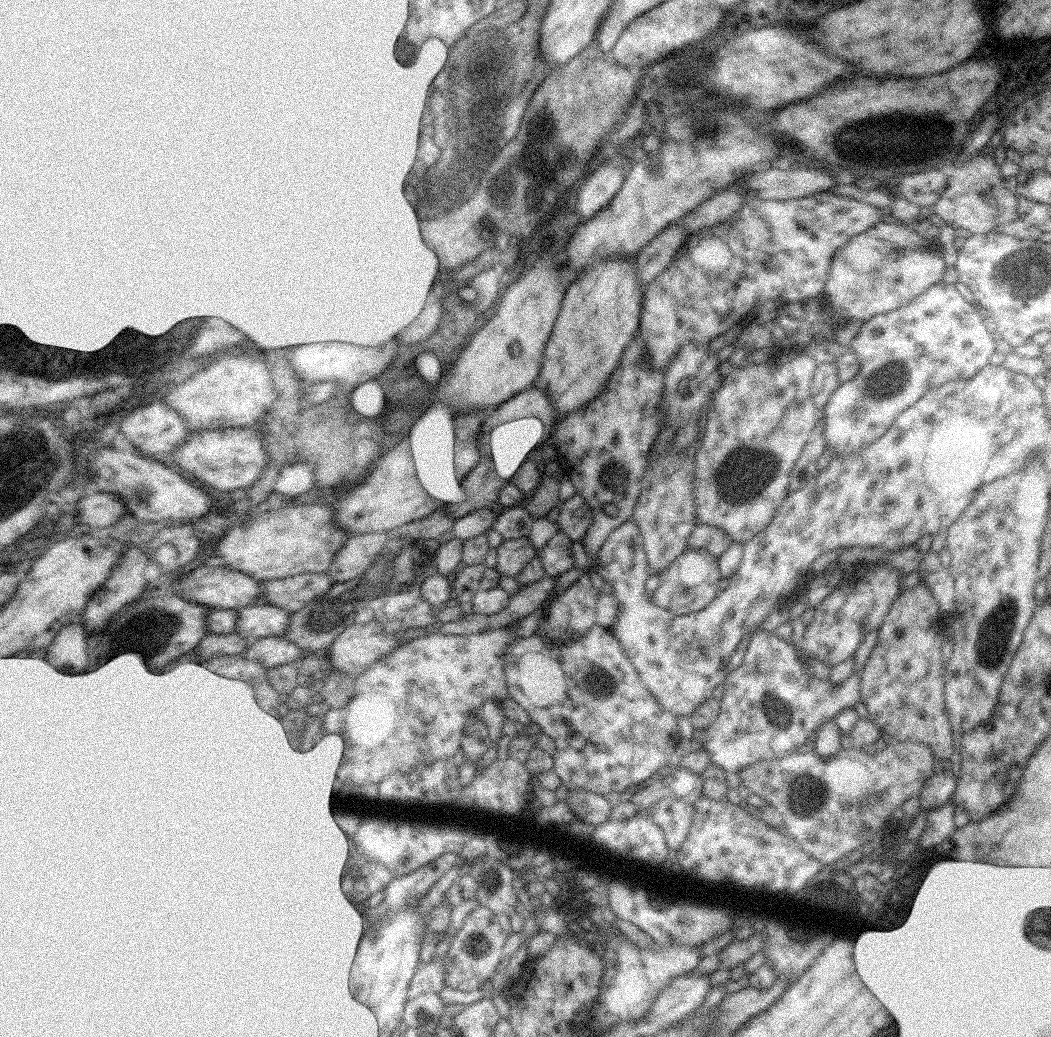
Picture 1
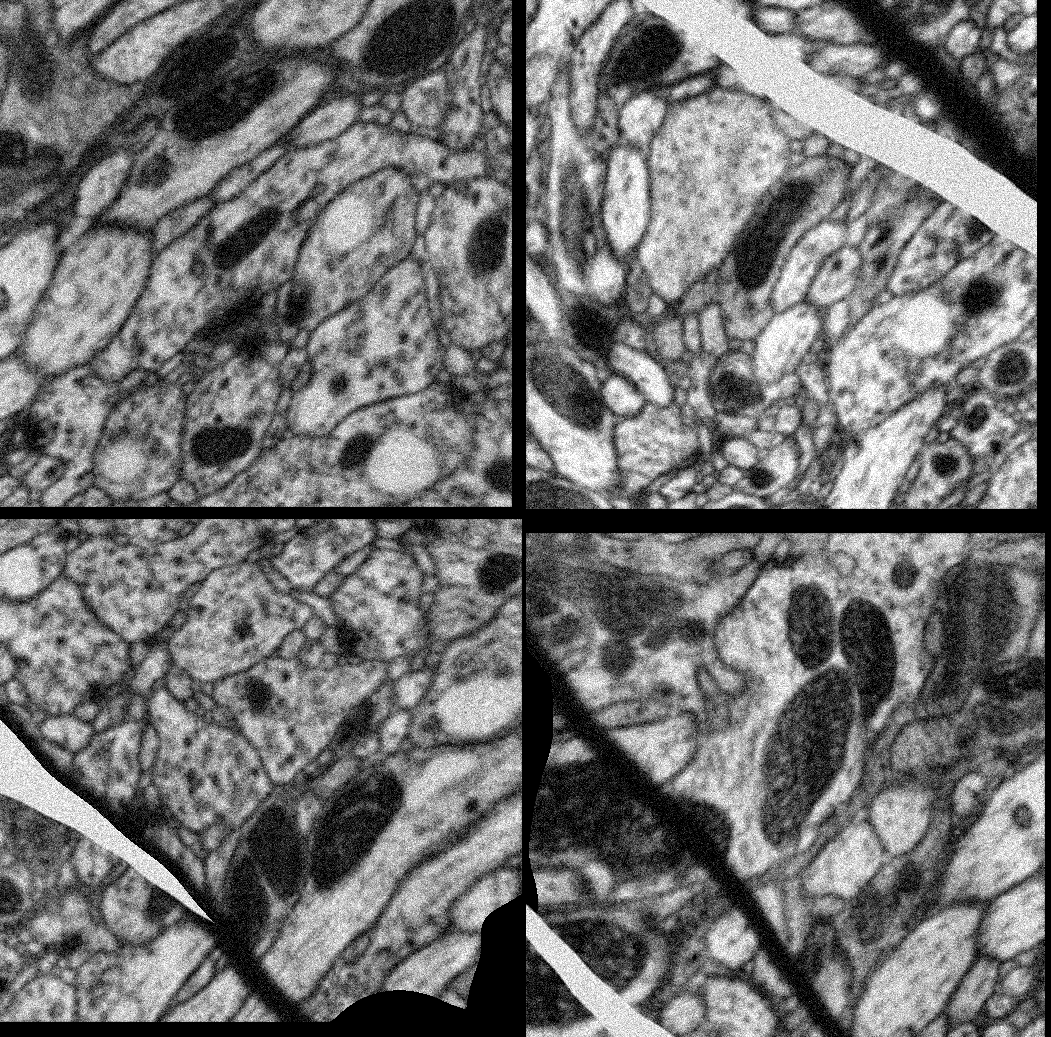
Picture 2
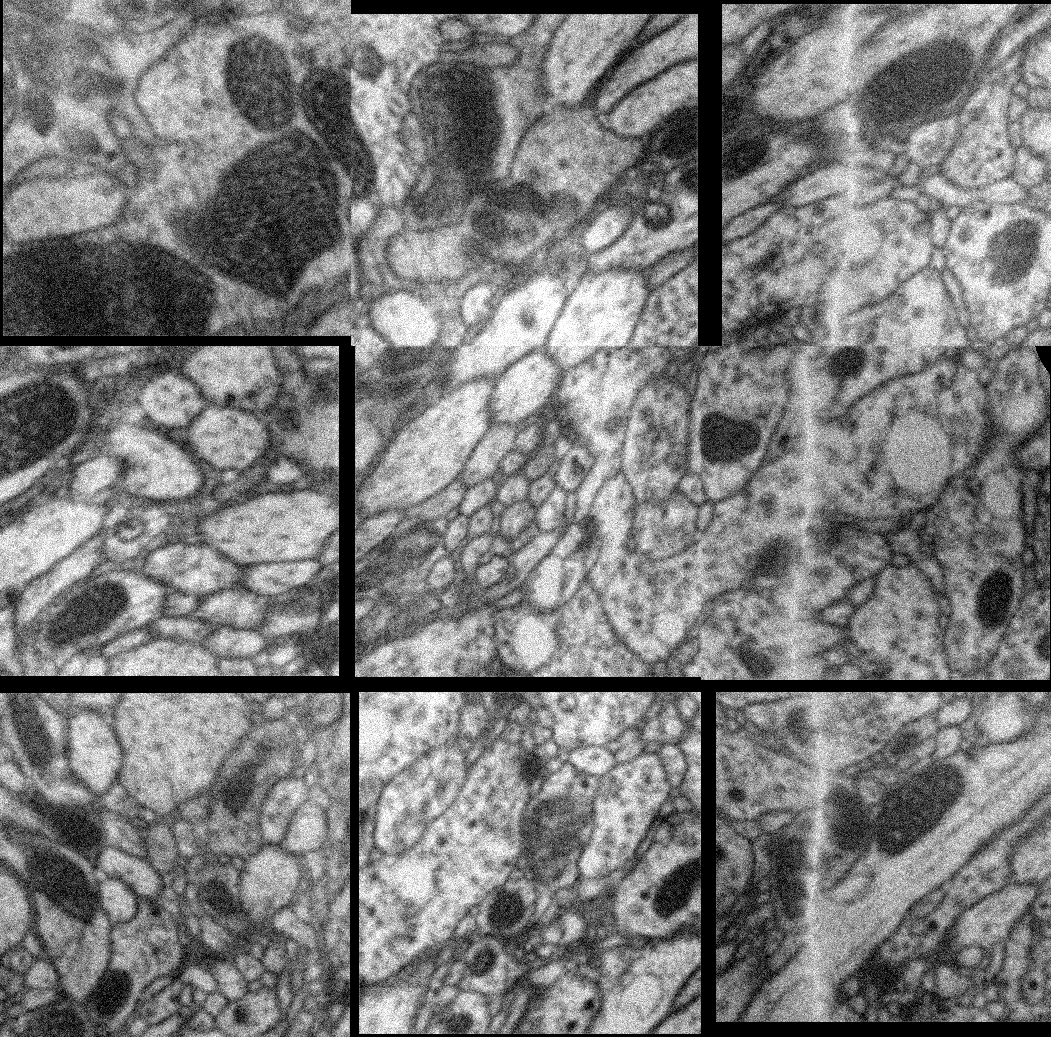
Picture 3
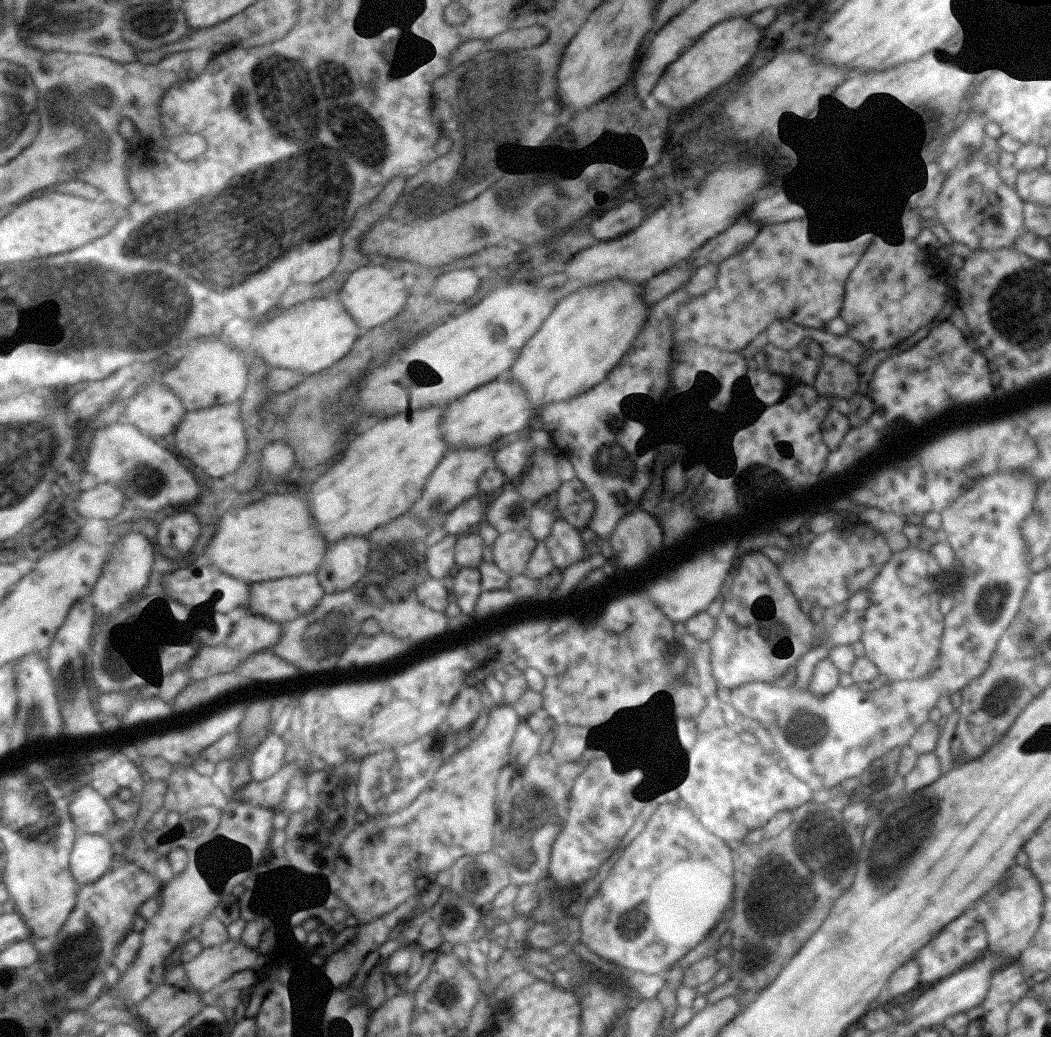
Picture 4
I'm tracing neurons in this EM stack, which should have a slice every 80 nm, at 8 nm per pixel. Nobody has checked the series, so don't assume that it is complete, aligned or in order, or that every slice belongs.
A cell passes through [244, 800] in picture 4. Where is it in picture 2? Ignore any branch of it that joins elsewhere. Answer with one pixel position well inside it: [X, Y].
[834, 281]

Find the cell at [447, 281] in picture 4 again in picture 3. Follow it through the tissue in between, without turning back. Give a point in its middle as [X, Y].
[477, 306]

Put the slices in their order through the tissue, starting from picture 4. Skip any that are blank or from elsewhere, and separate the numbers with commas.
4, 1, 3, 2

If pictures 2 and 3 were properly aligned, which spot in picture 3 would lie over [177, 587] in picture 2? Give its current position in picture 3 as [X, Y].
[684, 613]

